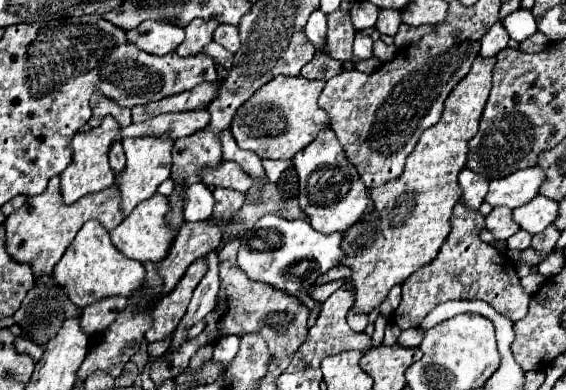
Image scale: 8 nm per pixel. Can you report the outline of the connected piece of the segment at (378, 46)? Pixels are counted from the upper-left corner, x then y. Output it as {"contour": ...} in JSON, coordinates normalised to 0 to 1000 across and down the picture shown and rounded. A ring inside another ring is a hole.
{"contour":[[[664,103],[664,108],[661,108],[661,144],[671,149],[675,159],[693,154],[696,138],[700,138],[700,118],[682,118],[675,103]]]}

